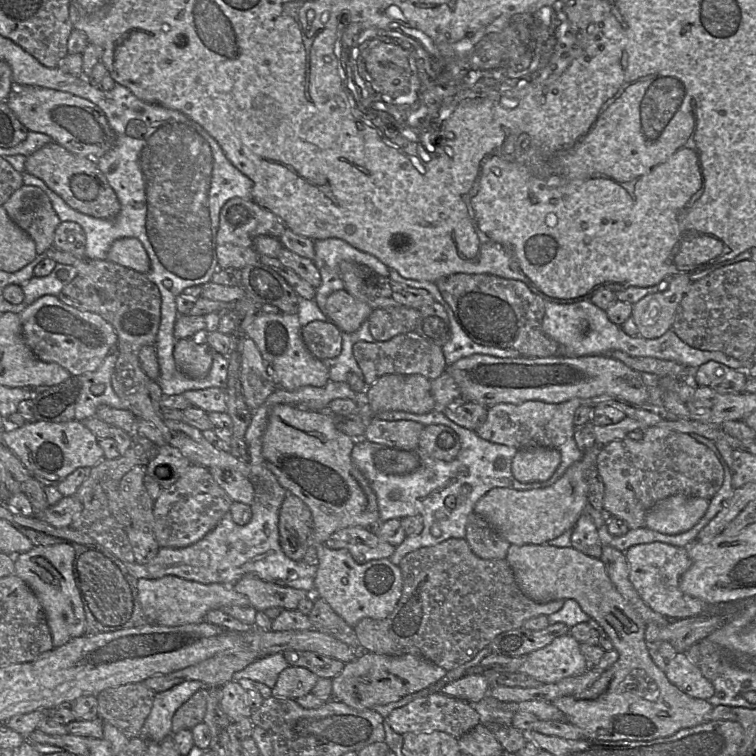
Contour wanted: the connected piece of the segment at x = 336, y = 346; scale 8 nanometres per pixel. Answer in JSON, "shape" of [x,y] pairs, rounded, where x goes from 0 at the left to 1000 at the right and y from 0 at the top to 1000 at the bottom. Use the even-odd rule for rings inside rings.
{"shape":[[[411,425],[398,437],[410,467],[423,476],[443,474],[452,463],[451,437],[439,426]]]}

